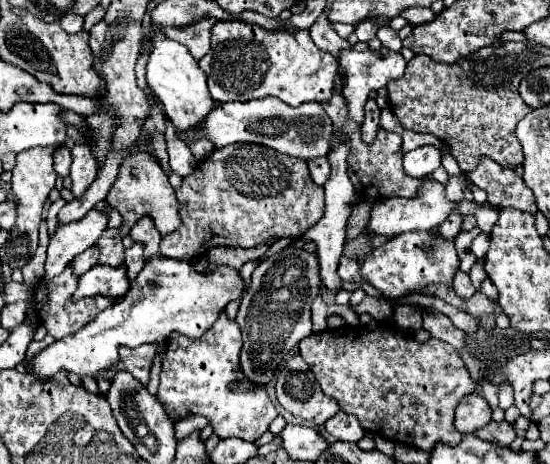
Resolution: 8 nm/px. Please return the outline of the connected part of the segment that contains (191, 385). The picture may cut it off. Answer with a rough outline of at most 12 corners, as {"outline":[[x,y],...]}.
{"outline":[[241,331],[171,333],[157,399],[221,439],[259,439],[279,413],[239,369]]}

